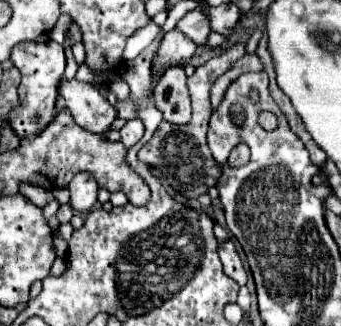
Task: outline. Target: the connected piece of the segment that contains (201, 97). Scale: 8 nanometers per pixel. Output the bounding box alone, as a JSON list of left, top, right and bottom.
[139,30,251,200]

